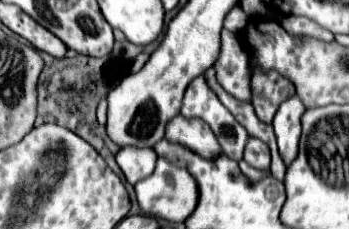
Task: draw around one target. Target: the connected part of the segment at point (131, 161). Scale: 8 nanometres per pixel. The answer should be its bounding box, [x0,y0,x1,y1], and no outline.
[116,148,156,186]

